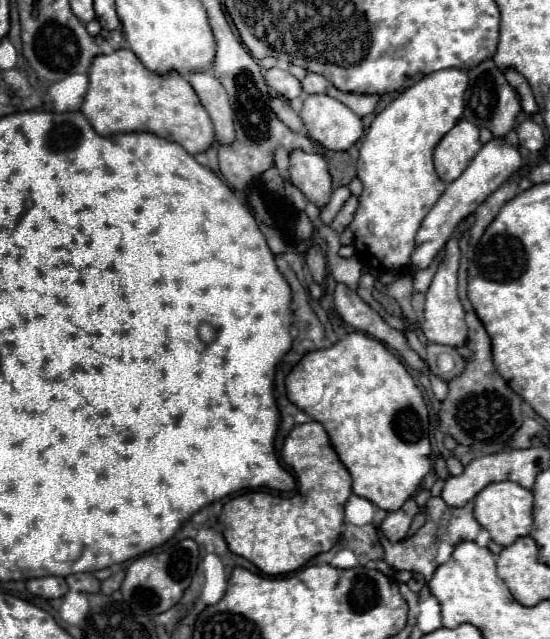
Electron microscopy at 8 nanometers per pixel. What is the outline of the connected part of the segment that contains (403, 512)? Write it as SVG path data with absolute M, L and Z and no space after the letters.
M409 499L399 511L393 511L393 513L387 513L385 521L381 523L381 531L383 535L391 541L391 543L399 543L407 537L409 533L409 527L411 527L411 521L413 517L417 515L419 507L415 503L414 499Z

